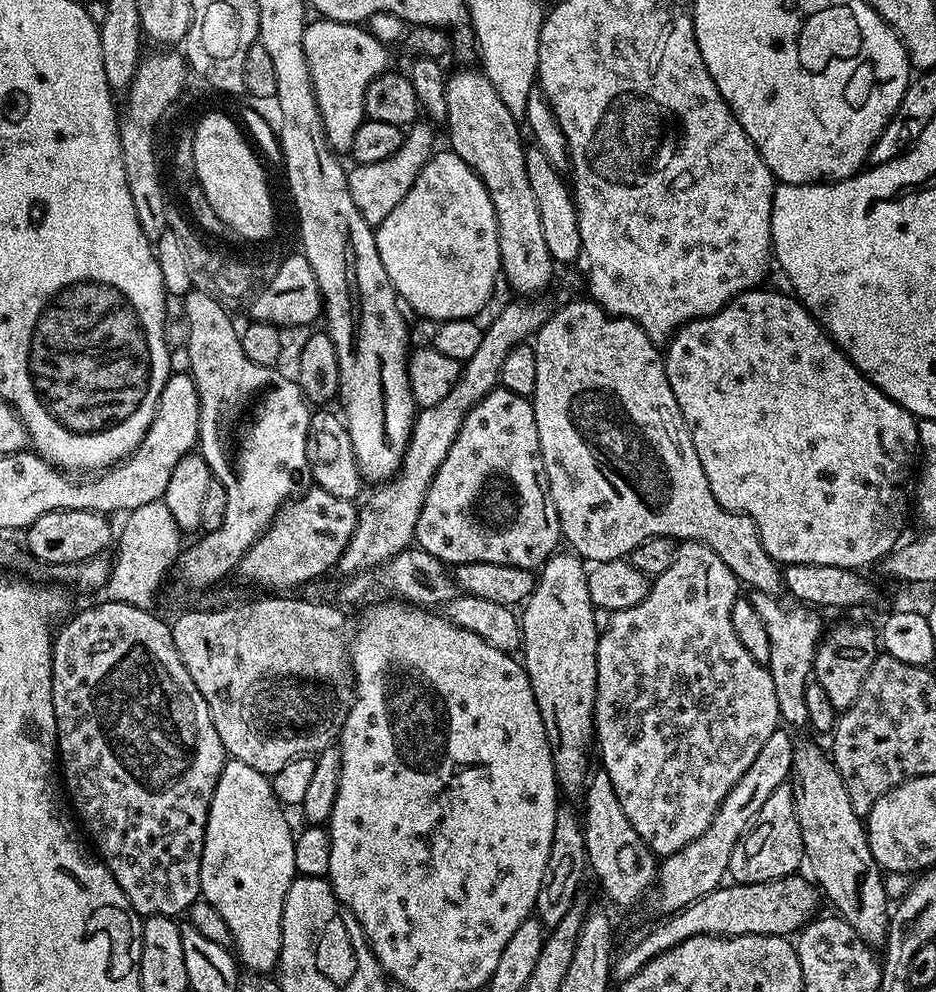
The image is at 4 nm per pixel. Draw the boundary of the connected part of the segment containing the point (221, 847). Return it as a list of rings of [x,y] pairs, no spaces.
[[[229,759],[224,765],[224,769],[220,772],[218,778],[218,786],[214,786],[214,798],[210,802],[210,810],[208,811],[208,821],[206,822],[206,834],[204,835],[204,845],[202,846],[202,870],[200,871],[200,895],[203,899],[210,902],[210,906],[214,906],[214,910],[218,910],[218,914],[222,914],[222,922],[226,922],[226,926],[230,926],[230,934],[232,935],[232,944],[234,945],[235,955],[238,957],[239,963],[245,969],[251,970],[256,974],[268,974],[279,965],[280,962],[280,931],[282,930],[282,914],[284,913],[284,899],[290,890],[293,880],[296,879],[296,867],[294,866],[294,828],[288,825],[288,820],[284,817],[286,812],[285,805],[281,804],[279,798],[274,794],[272,789],[272,781],[265,776],[263,772],[254,770],[254,766],[246,766],[246,762],[238,762]]]

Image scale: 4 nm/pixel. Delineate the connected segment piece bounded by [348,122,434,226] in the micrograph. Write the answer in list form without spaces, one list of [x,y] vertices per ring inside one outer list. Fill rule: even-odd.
[[[417,123],[407,129],[402,146],[398,146],[398,150],[394,150],[392,156],[378,164],[353,167],[354,170],[348,172],[350,198],[354,198],[354,206],[358,206],[362,218],[366,218],[368,224],[373,226],[380,224],[382,218],[386,218],[386,214],[390,214],[390,210],[394,210],[394,206],[398,206],[398,202],[406,198],[410,186],[414,186],[418,178],[422,165],[433,155],[432,131],[434,128],[431,123]]]

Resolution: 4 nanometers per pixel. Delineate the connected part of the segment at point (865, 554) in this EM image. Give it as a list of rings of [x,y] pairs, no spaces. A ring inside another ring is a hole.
[[[753,290],[738,294],[713,316],[701,316],[698,320],[682,325],[676,335],[667,341],[666,351],[663,353],[666,378],[674,390],[678,410],[682,410],[682,418],[694,442],[694,450],[698,450],[698,458],[702,462],[702,470],[706,470],[706,482],[710,482],[714,498],[728,511],[738,512],[752,519],[762,538],[762,546],[766,546],[766,554],[770,554],[772,560],[781,566],[821,564],[867,569],[867,564],[875,565],[901,543],[905,535],[904,523],[908,520],[908,512],[910,516],[910,485],[914,480],[912,463],[918,460],[920,442],[916,429],[917,417],[896,404],[882,390],[878,390],[878,386],[871,384],[799,300],[791,295],[783,296],[780,292],[764,291]]]

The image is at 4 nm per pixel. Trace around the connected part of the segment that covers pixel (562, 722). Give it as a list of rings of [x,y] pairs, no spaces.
[[[568,550],[557,551],[539,569],[536,588],[524,601],[519,613],[524,673],[530,678],[530,686],[534,690],[542,722],[546,726],[546,734],[552,747],[552,761],[556,767],[556,782],[563,791],[565,788],[566,791],[576,794],[583,793],[590,773],[588,747],[591,744],[593,747],[594,744],[598,678],[596,651],[600,641],[594,630],[594,607],[587,580],[586,564],[581,557]]]

